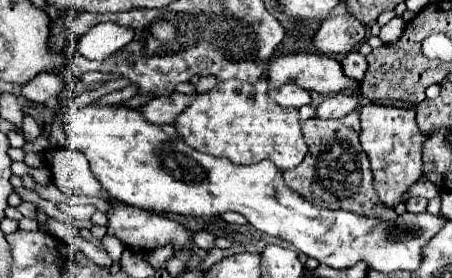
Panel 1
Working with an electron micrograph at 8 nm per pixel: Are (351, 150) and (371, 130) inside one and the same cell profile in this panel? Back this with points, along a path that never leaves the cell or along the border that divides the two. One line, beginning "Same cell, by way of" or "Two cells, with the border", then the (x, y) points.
Two cells, with the border (359, 112), (361, 128), (359, 141), (364, 152), (367, 154), (371, 166), (373, 189), (376, 191), (377, 199), (381, 202), (381, 205), (394, 209)

